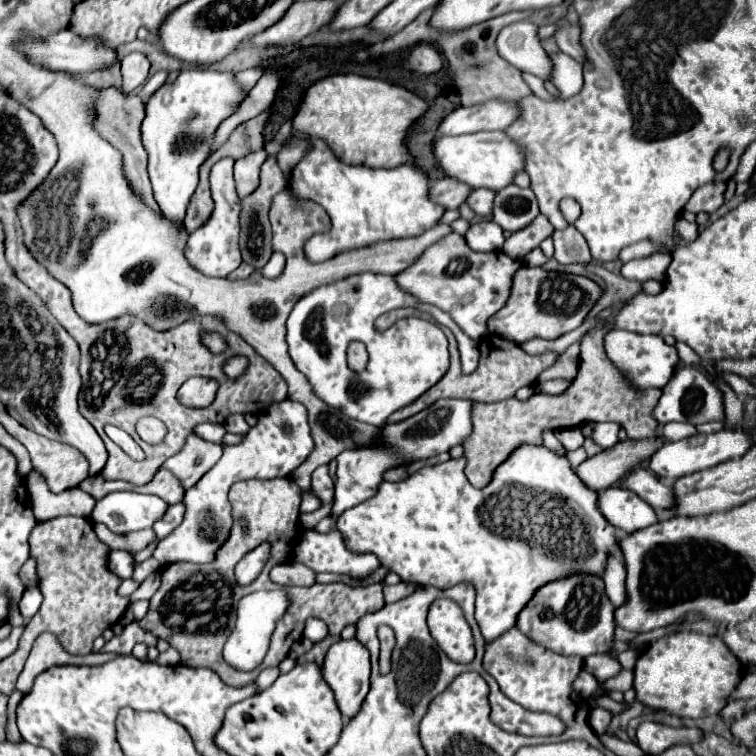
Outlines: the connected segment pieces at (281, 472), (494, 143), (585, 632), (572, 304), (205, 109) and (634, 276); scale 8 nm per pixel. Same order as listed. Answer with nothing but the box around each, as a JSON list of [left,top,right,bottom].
[[154,400,314,566],[432,132,524,190],[516,574,616,658],[488,266,600,344],[142,70,246,230],[622,252,672,282]]

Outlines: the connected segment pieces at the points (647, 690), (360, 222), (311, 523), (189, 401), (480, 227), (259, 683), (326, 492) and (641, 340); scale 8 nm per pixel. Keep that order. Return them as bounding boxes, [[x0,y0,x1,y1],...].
[[636,631,740,718],[292,140,444,262],[300,504,332,528],[178,377,217,408],[466,220,504,252],[256,668,280,692],[310,466,334,504],[604,330,678,390]]

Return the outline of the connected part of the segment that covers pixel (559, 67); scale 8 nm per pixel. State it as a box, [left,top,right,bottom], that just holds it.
[548,52,582,100]

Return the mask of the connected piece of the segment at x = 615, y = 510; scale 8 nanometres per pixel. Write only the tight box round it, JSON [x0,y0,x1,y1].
[598,488,658,534]

